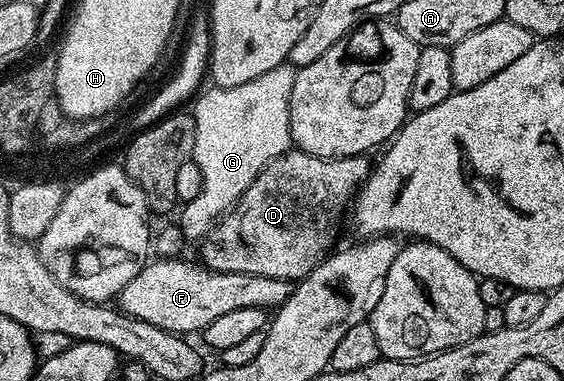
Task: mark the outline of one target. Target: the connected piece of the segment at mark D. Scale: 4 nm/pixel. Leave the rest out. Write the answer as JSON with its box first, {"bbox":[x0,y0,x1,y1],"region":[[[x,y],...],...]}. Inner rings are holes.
{"bbox":[200,150,371,282],"region":[[[290,150],[285,152],[279,158],[275,158],[263,171],[255,178],[255,182],[251,182],[251,186],[247,186],[247,190],[237,199],[237,205],[230,208],[209,231],[204,240],[200,241],[201,256],[200,263],[210,268],[213,272],[238,272],[239,274],[264,274],[266,278],[279,278],[296,282],[302,280],[307,274],[311,274],[311,270],[315,270],[315,266],[320,264],[326,256],[330,255],[331,249],[334,247],[333,239],[337,236],[337,231],[341,228],[341,219],[346,219],[347,213],[350,211],[351,205],[361,186],[368,178],[371,171],[371,160],[368,155],[344,156],[343,158],[335,158],[334,160],[324,160],[318,156],[312,156],[300,150]]]}

